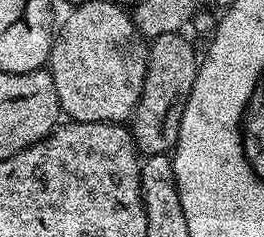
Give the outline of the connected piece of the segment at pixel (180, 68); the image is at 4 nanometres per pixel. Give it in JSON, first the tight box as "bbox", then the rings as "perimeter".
{"bbox":[131,32,199,157],"perimeter":[[[168,32],[152,37],[148,49],[147,74],[143,78],[141,97],[131,117],[133,141],[142,157],[163,156],[172,153],[173,147],[177,145],[177,139],[179,138],[179,122],[183,118],[187,98],[191,98],[191,86],[195,86],[195,78],[199,67],[199,52],[197,56],[192,42],[181,32]]]}

